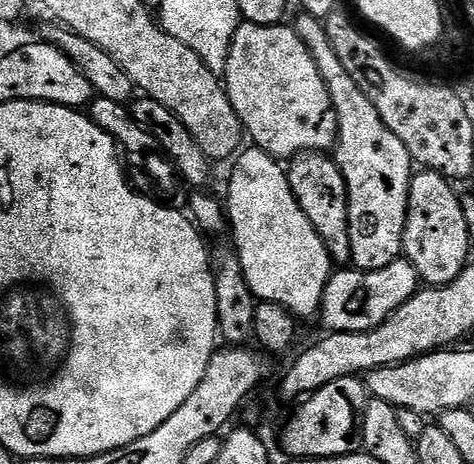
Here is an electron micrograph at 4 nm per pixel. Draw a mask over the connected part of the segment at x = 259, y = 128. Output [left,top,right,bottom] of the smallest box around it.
[225,22,339,160]

